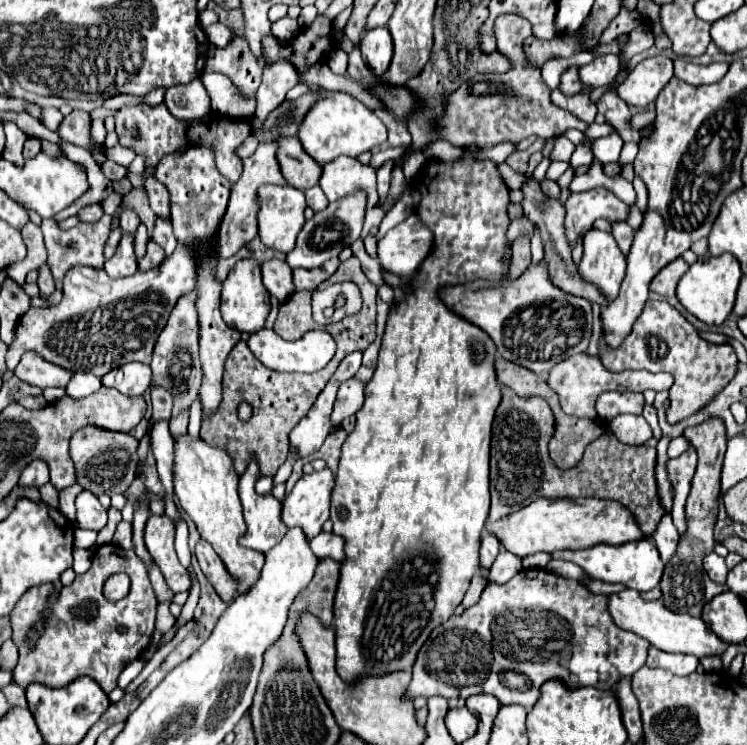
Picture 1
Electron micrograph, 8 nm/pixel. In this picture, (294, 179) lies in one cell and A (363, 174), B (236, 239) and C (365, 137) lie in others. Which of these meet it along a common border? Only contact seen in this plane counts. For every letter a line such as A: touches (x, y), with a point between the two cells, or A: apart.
A: touches (321, 174)
B: touches (279, 164)
C: touches (307, 152)

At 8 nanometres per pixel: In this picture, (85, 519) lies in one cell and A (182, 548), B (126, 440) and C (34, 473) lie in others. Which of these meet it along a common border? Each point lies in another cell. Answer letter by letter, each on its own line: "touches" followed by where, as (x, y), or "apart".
A: apart
B: touches (91, 491)
C: apart

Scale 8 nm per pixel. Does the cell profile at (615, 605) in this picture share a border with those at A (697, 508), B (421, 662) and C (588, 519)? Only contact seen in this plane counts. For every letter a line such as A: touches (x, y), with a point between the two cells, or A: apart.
A: touches (677, 612)
B: touches (620, 627)
C: apart

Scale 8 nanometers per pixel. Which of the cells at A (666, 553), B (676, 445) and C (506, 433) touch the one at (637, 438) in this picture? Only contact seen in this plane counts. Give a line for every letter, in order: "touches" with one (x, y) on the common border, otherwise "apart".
A: apart
B: apart
C: touches (622, 441)

